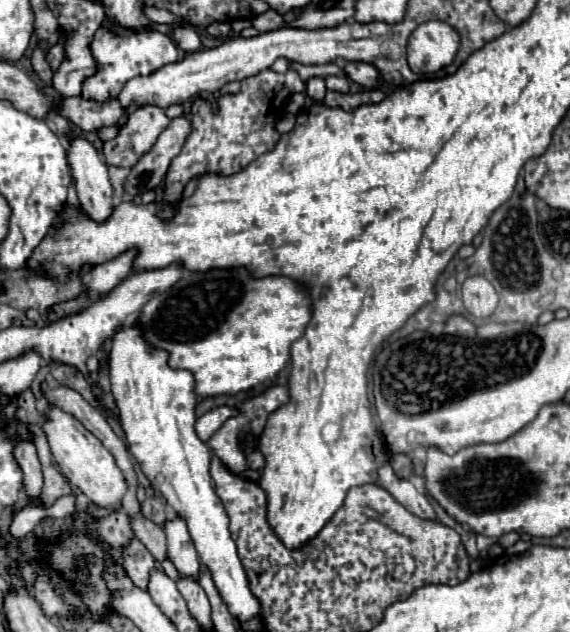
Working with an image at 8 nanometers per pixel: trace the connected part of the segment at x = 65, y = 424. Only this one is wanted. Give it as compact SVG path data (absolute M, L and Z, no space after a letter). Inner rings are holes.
M50 407L50 411L46 413L46 423L42 427L60 473L72 485L76 485L96 507L118 509L128 489L128 481L120 471L120 467L116 465L114 455L108 449L104 449L104 445L90 431L82 427L82 423L78 423L72 415L58 411L58 407Z

